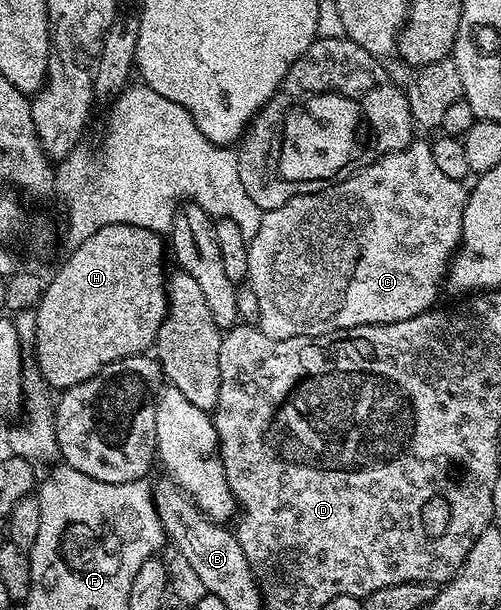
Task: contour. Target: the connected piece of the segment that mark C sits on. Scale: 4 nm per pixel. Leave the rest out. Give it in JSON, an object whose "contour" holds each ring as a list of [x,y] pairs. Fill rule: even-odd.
{"contour":[[[413,141],[397,153],[383,155],[377,162],[358,168],[354,175],[340,178],[317,193],[298,195],[285,201],[285,205],[277,209],[264,211],[261,217],[261,229],[257,229],[247,249],[249,253],[247,278],[254,292],[257,293],[257,302],[260,306],[257,326],[260,331],[274,339],[306,339],[317,335],[334,335],[341,331],[348,331],[351,327],[405,321],[430,311],[436,306],[435,298],[439,295],[439,286],[448,278],[451,260],[463,241],[463,214],[469,191],[464,180],[449,177],[446,173],[441,173],[437,165],[433,165],[430,142],[419,142]]]}

